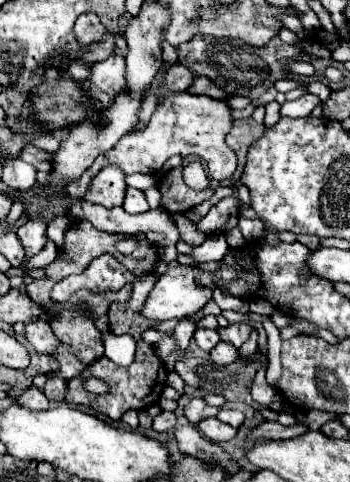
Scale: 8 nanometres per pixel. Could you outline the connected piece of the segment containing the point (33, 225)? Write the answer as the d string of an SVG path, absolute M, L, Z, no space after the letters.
M34 214L28 222L24 222L24 224L16 230L16 234L18 234L18 238L20 238L20 242L22 242L24 250L26 250L26 258L24 258L22 266L26 266L28 260L30 260L36 252L40 252L42 246L46 244L46 228L48 228L48 222L46 222L40 214Z

